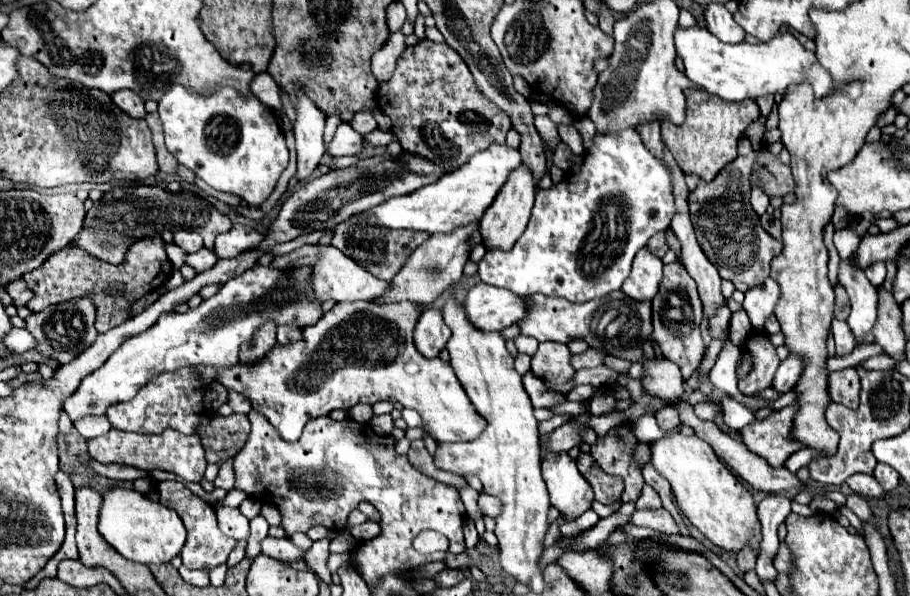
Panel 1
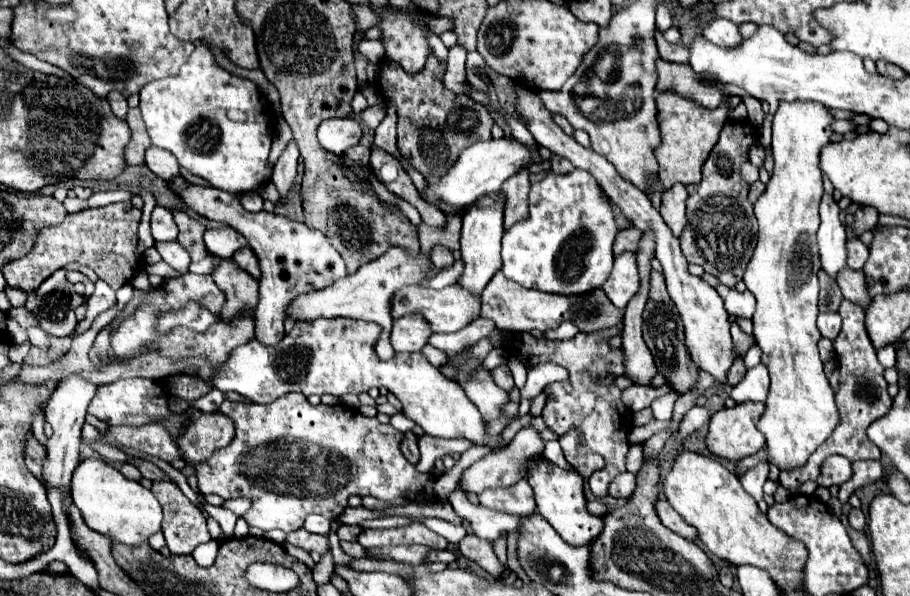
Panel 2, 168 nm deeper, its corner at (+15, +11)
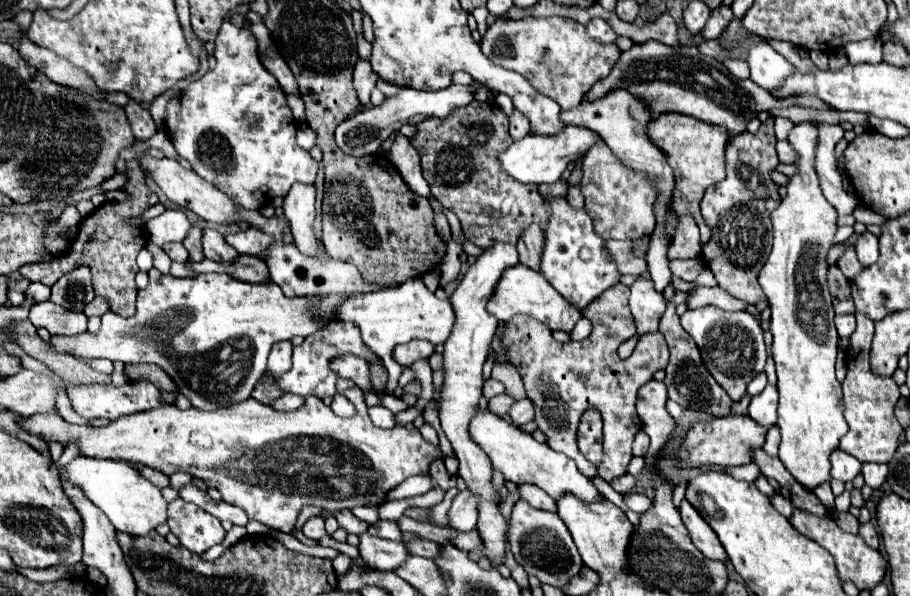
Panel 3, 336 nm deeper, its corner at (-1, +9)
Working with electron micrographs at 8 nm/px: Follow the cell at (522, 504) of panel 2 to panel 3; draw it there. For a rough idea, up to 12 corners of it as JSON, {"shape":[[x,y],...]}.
{"shape":[[532,484],[520,486],[530,506],[556,512],[556,500]]}

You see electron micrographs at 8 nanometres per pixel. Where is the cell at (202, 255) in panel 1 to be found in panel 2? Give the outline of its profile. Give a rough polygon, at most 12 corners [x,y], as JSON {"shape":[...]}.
{"shape":[[156,242],[162,260],[180,274],[188,272],[190,254],[178,242]]}

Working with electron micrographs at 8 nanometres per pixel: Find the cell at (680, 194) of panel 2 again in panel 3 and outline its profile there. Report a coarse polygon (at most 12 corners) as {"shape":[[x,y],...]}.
{"shape":[[692,216],[678,218],[668,260],[696,258],[700,234]]}

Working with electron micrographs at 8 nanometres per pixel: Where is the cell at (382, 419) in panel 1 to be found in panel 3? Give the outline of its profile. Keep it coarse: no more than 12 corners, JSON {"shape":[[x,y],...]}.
{"shape":[[384,406],[368,410],[370,420],[380,428],[392,428],[394,414]]}

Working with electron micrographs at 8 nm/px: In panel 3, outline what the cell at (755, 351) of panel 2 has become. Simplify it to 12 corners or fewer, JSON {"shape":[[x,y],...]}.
{"shape":[[765,372],[757,374],[747,386],[747,394],[761,393],[768,383]]}

